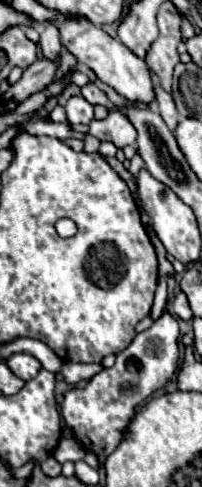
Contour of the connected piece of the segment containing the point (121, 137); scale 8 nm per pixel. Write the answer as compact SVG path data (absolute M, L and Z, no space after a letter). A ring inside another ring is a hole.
M109 112L105 120L93 120L89 124L89 134L97 140L111 140L117 148L135 144L137 138L135 128L121 112Z

